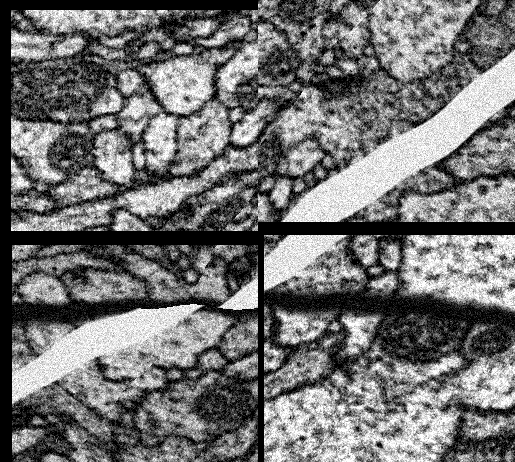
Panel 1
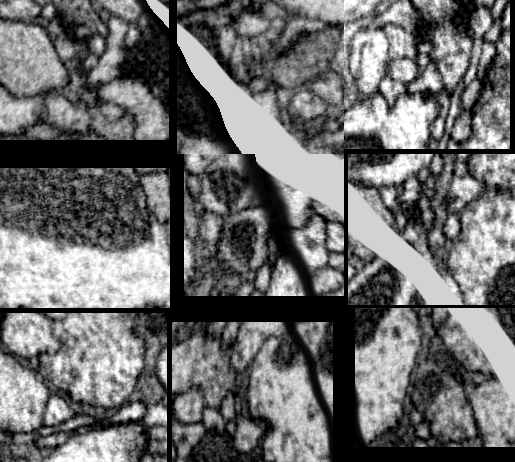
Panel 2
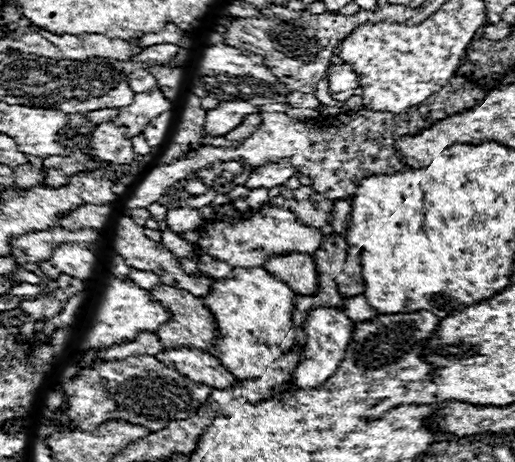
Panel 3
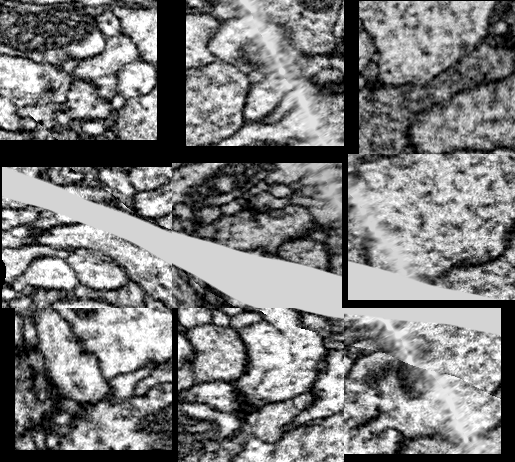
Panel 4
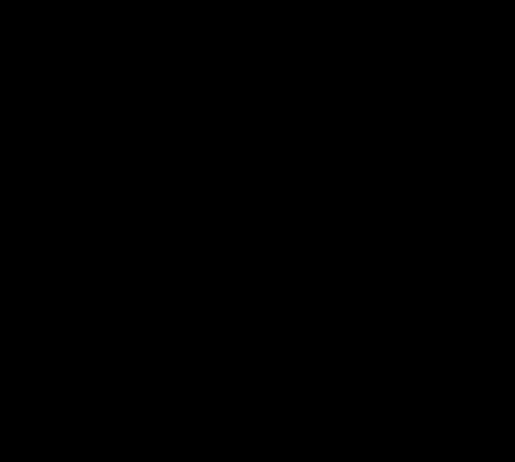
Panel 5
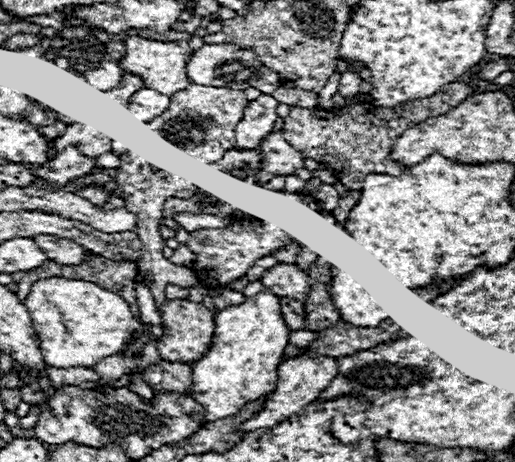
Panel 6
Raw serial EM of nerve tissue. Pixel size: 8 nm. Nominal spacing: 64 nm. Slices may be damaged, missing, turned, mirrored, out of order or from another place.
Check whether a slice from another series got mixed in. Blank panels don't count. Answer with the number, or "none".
2

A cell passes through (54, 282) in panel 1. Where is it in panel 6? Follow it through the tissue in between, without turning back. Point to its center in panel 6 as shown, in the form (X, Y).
(19, 255)

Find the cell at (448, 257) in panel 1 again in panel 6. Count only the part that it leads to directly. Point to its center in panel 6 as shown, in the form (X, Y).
(438, 222)

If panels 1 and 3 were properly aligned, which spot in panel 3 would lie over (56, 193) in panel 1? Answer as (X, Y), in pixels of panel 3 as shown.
(62, 167)

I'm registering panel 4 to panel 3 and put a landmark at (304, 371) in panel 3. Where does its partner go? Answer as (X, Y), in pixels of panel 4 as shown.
(333, 398)

